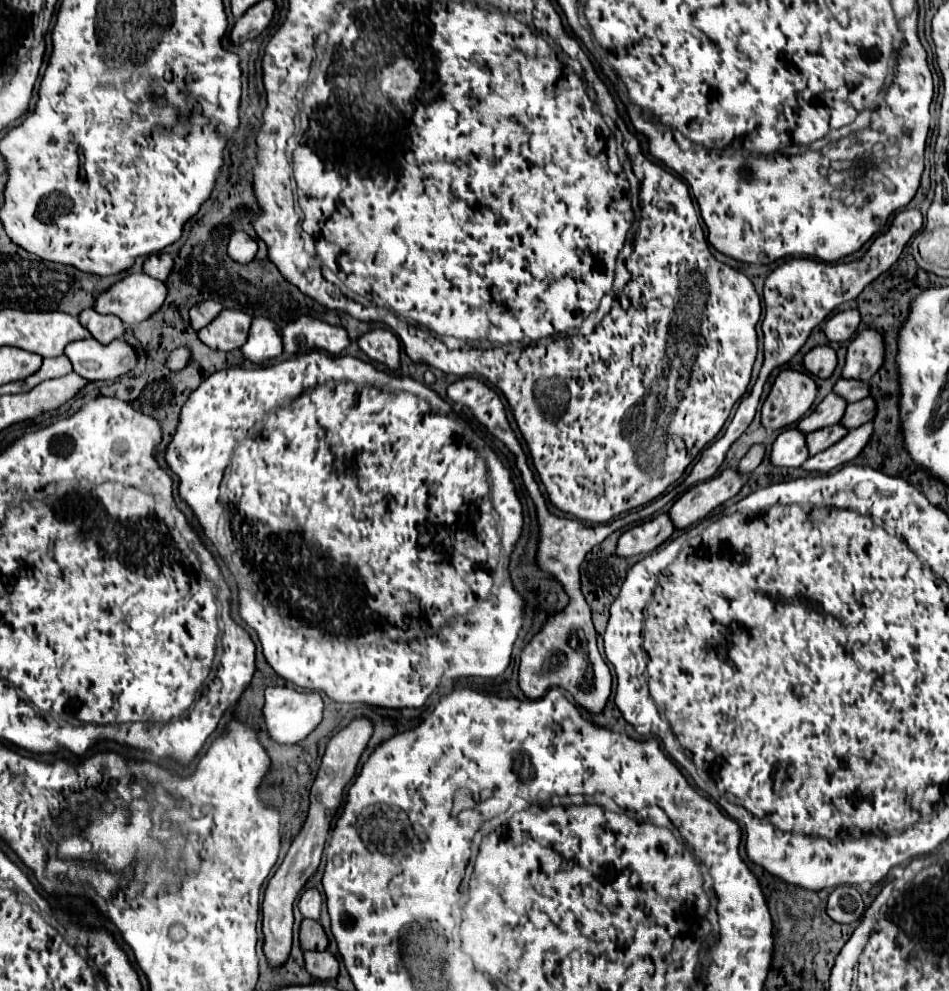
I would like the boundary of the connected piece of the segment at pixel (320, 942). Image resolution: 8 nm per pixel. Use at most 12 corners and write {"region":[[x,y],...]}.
{"region":[[303,919],[303,951],[325,951],[329,947],[323,927]]}

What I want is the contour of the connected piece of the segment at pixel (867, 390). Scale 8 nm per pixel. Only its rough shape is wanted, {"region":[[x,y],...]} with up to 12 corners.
{"region":[[839,379],[835,393],[855,403],[871,395],[871,383]]}

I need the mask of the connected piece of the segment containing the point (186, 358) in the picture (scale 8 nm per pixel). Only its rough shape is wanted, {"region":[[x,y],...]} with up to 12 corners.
{"region":[[187,347],[171,351],[169,369],[183,369],[191,361]]}

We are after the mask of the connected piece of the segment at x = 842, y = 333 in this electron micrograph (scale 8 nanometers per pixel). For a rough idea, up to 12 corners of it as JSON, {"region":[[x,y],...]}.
{"region":[[857,309],[833,315],[825,325],[831,341],[849,341],[861,323]]}

